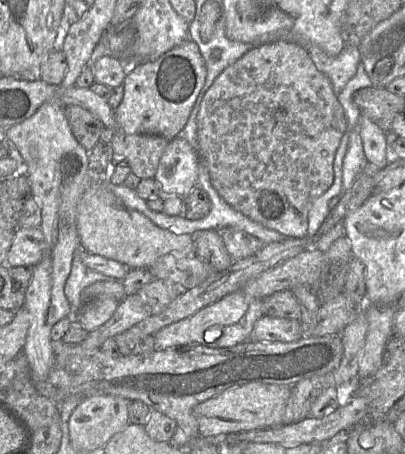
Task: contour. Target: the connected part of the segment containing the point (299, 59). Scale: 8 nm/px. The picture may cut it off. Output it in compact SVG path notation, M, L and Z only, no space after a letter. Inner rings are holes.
M278 40L252 47L215 78L203 97L196 123L199 144L198 155L203 156L211 182L220 196L232 207L267 228L275 230L287 237L307 237L310 207L312 202L333 184L334 157L340 139L347 127L343 107L334 92L331 81L323 72L318 70L309 52L301 45L286 40Z

